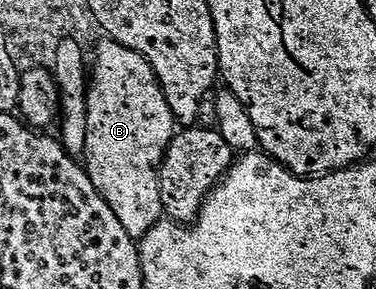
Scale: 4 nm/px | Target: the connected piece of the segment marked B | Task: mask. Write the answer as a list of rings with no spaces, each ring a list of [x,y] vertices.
[[[103,38],[94,56],[86,102],[83,165],[130,237],[140,240],[164,215],[159,167],[177,130],[155,71],[143,55]]]

